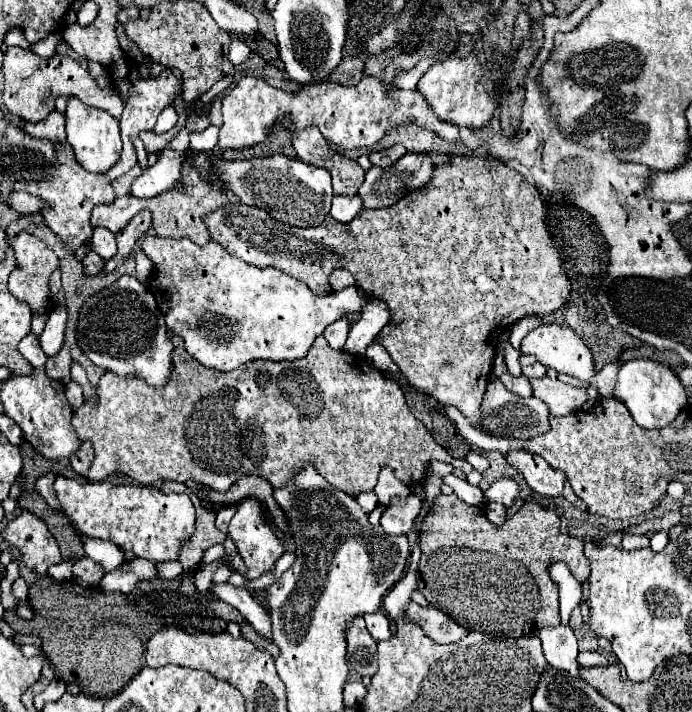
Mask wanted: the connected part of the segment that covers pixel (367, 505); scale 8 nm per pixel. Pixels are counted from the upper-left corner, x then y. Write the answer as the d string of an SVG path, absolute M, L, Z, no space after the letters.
M370 491L370 493L360 493L358 497L356 497L356 501L360 503L360 507L366 511L366 513L370 513L376 505L378 505L378 499L376 499L376 495Z

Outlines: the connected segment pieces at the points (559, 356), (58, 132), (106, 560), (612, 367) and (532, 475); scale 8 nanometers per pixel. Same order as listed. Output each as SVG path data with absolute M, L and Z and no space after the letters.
M542 325L530 331L522 339L520 353L534 355L542 365L582 381L590 381L594 375L590 349L568 327Z
M52 111L46 119L38 121L38 123L24 123L24 131L32 137L40 137L40 139L50 139L54 143L58 141L66 141L66 131L64 131L64 115L60 115L58 111Z
M70 521L70 525L72 525L74 533L78 535L78 539L80 539L80 543L82 543L84 555L90 557L90 559L94 559L94 561L98 561L98 563L104 567L106 573L112 571L112 569L116 569L116 567L124 561L124 551L122 551L120 547L116 547L116 543L104 541L104 539L86 537L86 535L80 533L80 529L78 529L72 521Z
M610 363L610 365L602 367L602 369L596 373L598 389L600 389L606 397L612 397L612 387L614 387L614 381L616 381L616 373L618 373L618 363Z
M508 451L504 459L524 477L524 481L534 493L546 497L562 495L566 483L564 471L550 467L540 455L534 455L530 451Z

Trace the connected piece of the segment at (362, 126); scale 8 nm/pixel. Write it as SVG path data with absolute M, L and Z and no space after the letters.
M362 75L356 85L304 85L300 91L284 91L266 83L264 77L242 77L238 85L222 99L224 125L218 135L220 149L246 149L256 143L268 141L270 129L280 119L290 119L294 131L304 127L318 127L326 141L340 149L372 147L388 135L388 131L406 127L408 121L422 129L438 133L446 141L458 139L458 127L444 123L428 111L428 105L420 99L418 91L404 91L384 83L378 77Z

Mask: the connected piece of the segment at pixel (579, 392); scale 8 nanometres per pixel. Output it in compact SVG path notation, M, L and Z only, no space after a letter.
M552 377L532 379L530 383L534 387L534 397L542 399L550 407L552 415L556 415L556 417L578 411L588 397L586 387L572 387L568 383L552 379Z

